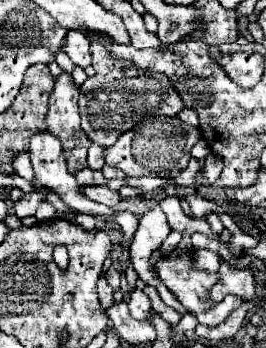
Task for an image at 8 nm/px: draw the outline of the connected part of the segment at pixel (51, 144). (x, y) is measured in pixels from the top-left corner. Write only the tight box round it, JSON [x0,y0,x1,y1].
[30,132,112,216]

